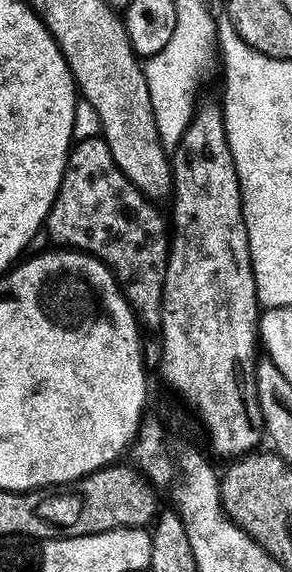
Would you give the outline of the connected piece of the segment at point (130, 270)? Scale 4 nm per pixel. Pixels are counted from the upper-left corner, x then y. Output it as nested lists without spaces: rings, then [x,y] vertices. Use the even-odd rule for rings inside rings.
[[[95,135],[80,145],[78,142],[72,148],[55,205],[47,216],[45,233],[67,249],[80,249],[83,253],[92,253],[96,262],[102,263],[110,272],[111,269],[115,272],[113,277],[116,282],[165,281],[167,259],[171,256],[169,221],[155,209],[158,208],[124,175],[121,167],[117,167],[113,151],[109,151],[107,142],[102,136]]]

